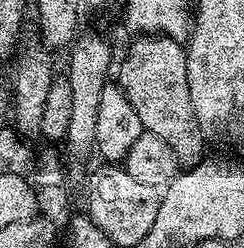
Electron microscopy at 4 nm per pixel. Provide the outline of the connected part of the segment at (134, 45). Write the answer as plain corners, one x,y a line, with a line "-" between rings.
140,35
130,40
131,48
127,51
127,56
123,59
123,64
118,64
117,75
119,71
119,79
117,78
117,86
123,90
125,97
129,97
129,105
133,105
133,109
137,109
137,117
141,117
141,125
144,131
149,133
157,133
157,137
161,137
164,141
169,141
169,149
173,149
173,153
177,155
177,161
179,162
180,168
186,169
197,165
205,158
205,140
201,133
201,125
197,125
197,113
193,113
193,97
189,97
189,77
187,76
187,53
184,44
173,41
169,37
164,35

